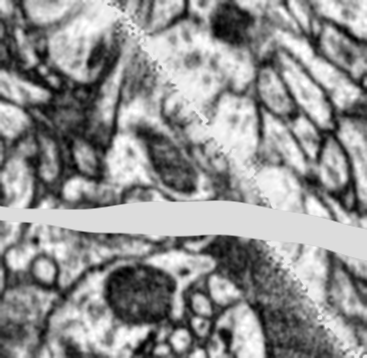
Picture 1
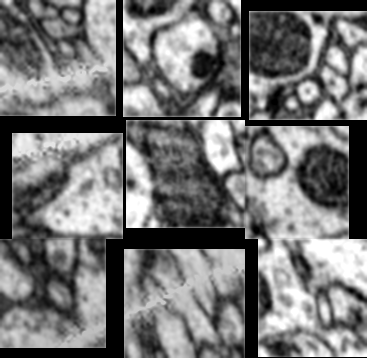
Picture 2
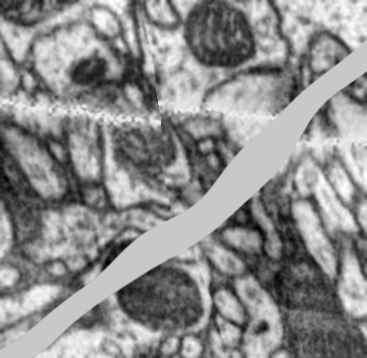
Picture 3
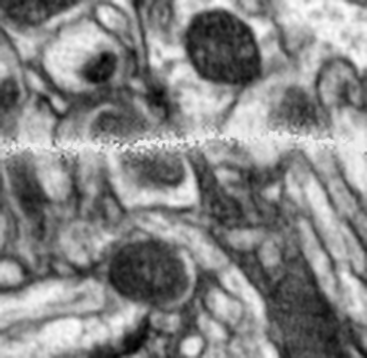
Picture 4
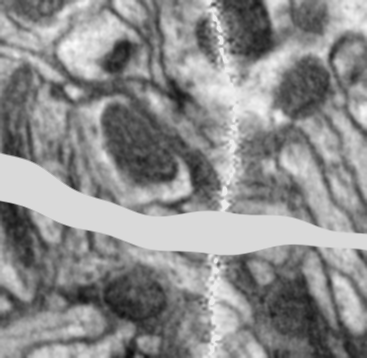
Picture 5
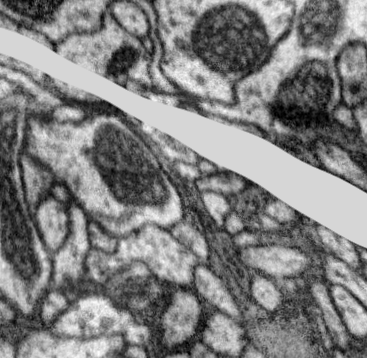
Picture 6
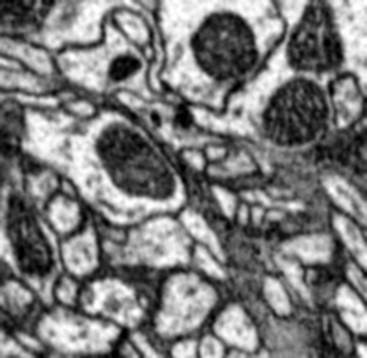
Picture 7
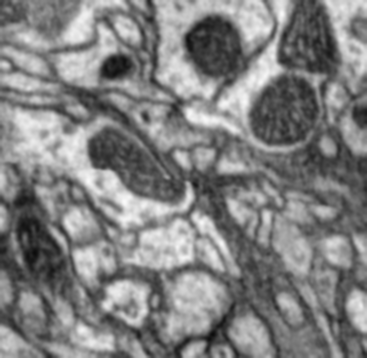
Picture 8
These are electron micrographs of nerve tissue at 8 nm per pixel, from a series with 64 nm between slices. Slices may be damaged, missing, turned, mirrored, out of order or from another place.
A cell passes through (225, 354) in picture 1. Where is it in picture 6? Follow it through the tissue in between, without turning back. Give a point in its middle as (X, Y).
(209, 287)

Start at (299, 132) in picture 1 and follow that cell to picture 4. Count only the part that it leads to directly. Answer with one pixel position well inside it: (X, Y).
(340, 195)

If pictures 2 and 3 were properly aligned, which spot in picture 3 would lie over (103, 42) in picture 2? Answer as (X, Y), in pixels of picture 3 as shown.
(236, 130)

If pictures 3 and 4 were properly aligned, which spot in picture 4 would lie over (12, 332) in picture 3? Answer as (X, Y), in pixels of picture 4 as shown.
(18, 330)

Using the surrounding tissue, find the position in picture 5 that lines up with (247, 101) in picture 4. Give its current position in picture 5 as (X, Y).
(260, 72)

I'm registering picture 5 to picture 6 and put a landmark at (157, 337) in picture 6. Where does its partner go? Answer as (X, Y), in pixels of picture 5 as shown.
(158, 346)

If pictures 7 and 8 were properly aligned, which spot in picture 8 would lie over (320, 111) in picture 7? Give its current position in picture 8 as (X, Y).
(310, 110)

